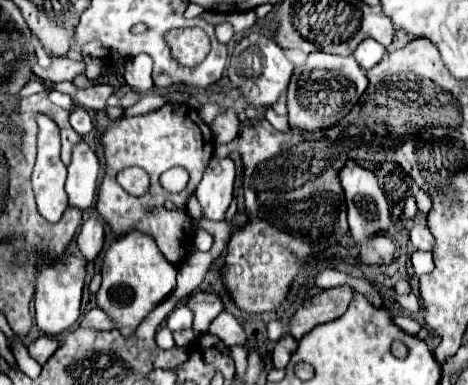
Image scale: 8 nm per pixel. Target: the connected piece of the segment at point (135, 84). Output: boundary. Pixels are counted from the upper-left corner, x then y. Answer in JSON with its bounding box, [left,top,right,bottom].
[123,54,153,94]

